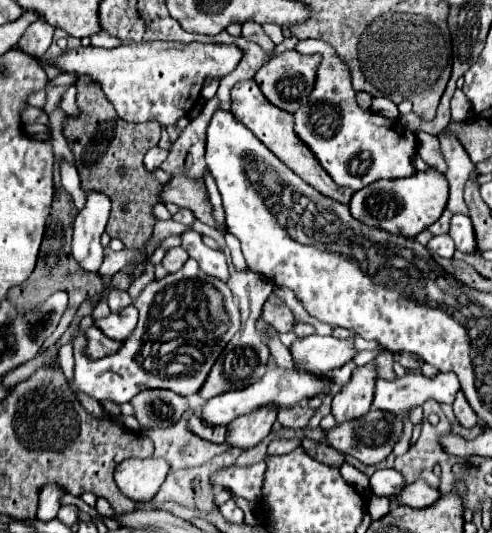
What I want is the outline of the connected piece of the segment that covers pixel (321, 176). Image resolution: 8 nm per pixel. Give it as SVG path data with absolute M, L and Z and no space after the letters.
M246 80L246 82L238 82L232 88L232 114L242 120L242 124L246 124L246 128L252 130L252 134L272 152L276 154L290 170L294 170L306 184L310 184L312 188L316 188L318 192L322 192L324 196L330 196L332 200L338 200L342 204L350 202L350 196L354 194L354 190L350 188L342 188L338 184L334 184L334 180L330 180L330 174L318 164L318 158L310 152L310 148L306 148L306 144L302 144L302 140L298 140L298 134L294 132L294 114L284 112L280 108L274 108L274 104L270 104L266 100L266 96L260 92L258 84L254 80Z

